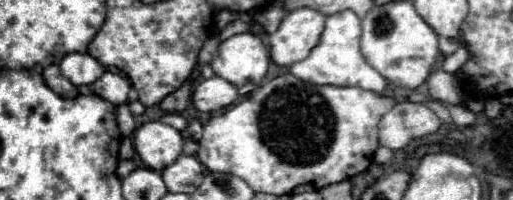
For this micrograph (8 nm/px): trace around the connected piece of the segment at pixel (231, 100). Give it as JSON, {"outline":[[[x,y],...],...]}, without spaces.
{"outline":[[[214,75],[210,79],[202,79],[192,95],[194,107],[202,113],[212,113],[226,109],[238,101],[238,89],[226,79]]]}

